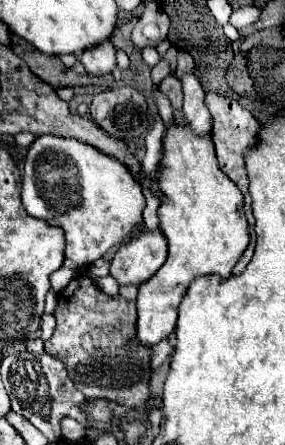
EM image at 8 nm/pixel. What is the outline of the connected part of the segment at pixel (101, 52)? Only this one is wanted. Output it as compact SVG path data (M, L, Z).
M101 44L101 46L95 46L91 50L85 50L79 60L85 66L87 74L93 74L93 76L109 74L117 66L113 44Z

